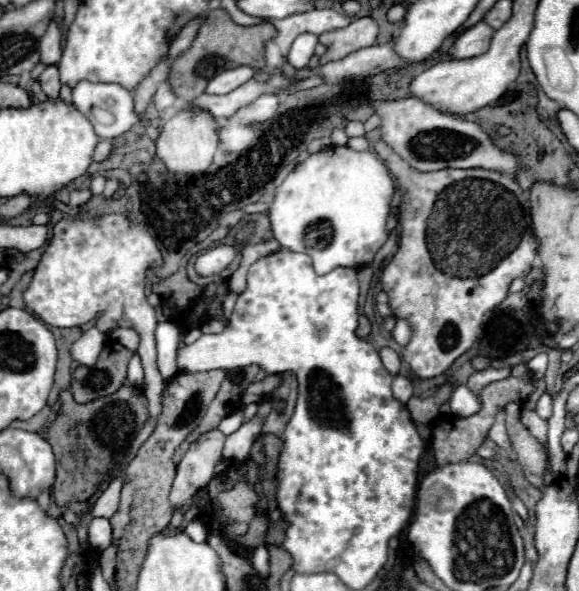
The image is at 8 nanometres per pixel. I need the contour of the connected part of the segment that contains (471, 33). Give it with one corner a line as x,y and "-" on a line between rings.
479,21
477,25
469,27
463,35
457,37
451,55
453,55
455,59
467,59
467,57
483,55
485,51
489,51
493,33
495,33
495,29
489,27
489,23

